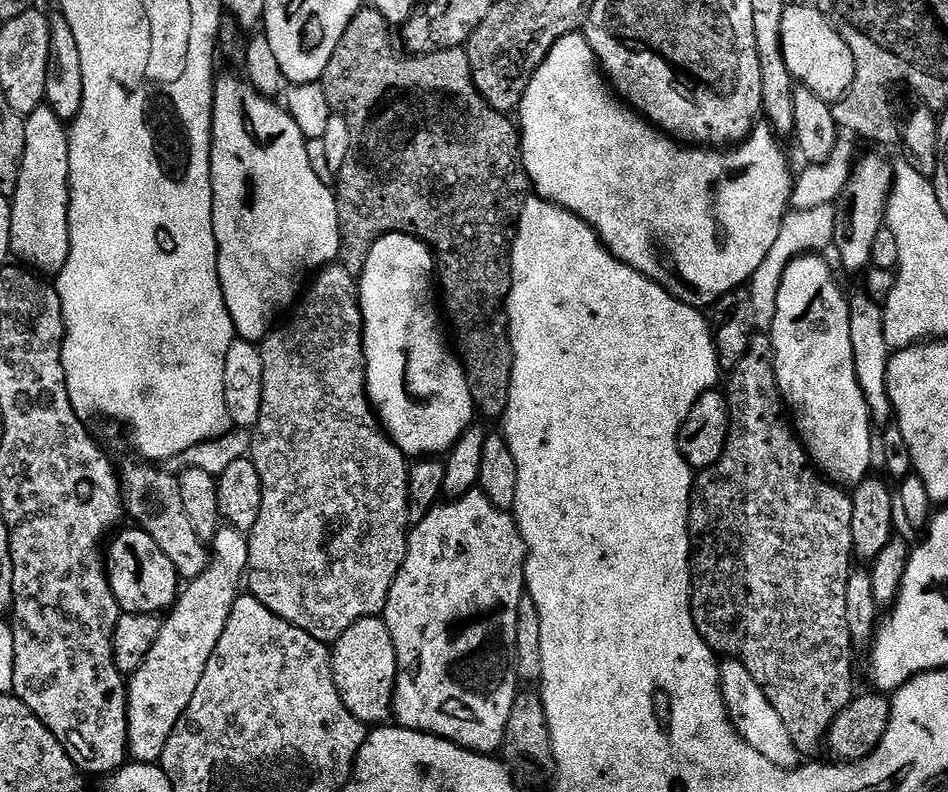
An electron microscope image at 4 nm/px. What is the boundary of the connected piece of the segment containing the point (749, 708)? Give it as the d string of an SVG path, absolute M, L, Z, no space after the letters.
M725 659L720 664L720 689L724 698L724 705L728 711L728 716L735 723L736 731L762 758L770 758L783 768L799 768L802 764L800 752L794 746L794 738L790 738L790 730L782 723L782 717L779 716L778 710L770 706L770 698L762 694L762 686L754 682L754 677L750 675L750 670L742 666L740 660Z

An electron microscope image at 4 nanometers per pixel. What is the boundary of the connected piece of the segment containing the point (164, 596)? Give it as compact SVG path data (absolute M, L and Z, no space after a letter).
M137 528L122 531L112 542L109 541L104 554L105 568L108 571L108 581L111 592L115 596L123 613L142 613L159 615L169 611L175 604L180 593L180 579L177 568L170 558L158 547L158 542L144 531Z

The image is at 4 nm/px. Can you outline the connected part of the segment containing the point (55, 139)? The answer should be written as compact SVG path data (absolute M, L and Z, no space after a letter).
M47 106L36 108L24 117L26 130L26 150L22 154L22 166L18 174L16 192L10 197L12 205L12 221L10 234L12 235L12 248L28 248L32 255L35 271L45 277L55 277L66 266L66 258L70 254L70 226L68 225L68 207L70 206L70 142L68 141L68 128L65 121L54 114Z

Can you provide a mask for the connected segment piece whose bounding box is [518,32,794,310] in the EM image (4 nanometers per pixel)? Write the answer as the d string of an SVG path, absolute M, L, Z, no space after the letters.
M571 32L548 51L548 56L542 62L542 66L538 66L534 78L530 78L530 86L526 86L526 94L518 109L519 116L518 127L520 146L524 149L524 168L528 171L528 178L535 195L585 220L588 225L596 229L608 253L614 258L638 270L654 283L661 284L670 295L690 305L691 308L707 309L715 305L717 299L727 292L745 287L758 270L758 266L762 266L762 258L770 254L770 246L774 246L775 240L778 239L778 230L782 230L784 217L790 211L794 172L788 169L788 156L780 145L781 137L774 131L771 123L757 123L744 143L729 147L727 150L703 146L681 146L671 136L641 118L629 105L613 95L602 75L600 65L596 62L594 50L590 50L588 39L580 32Z

